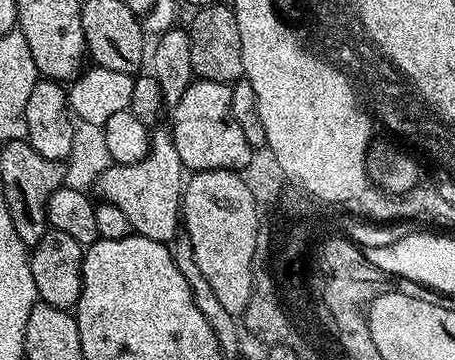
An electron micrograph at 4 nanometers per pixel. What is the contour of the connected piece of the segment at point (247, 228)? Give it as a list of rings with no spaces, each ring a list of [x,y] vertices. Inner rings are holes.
[[[202,169],[184,182],[181,199],[183,233],[195,251],[207,282],[223,308],[234,315],[244,314],[253,294],[257,261],[257,212],[259,206],[248,190],[244,176],[232,169]]]

